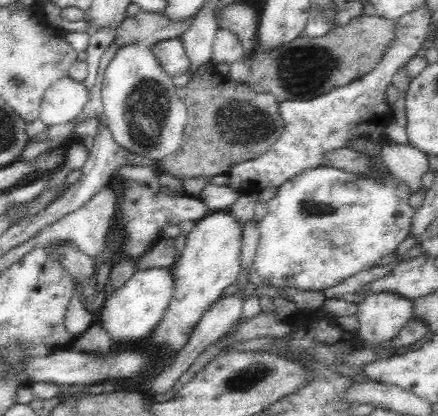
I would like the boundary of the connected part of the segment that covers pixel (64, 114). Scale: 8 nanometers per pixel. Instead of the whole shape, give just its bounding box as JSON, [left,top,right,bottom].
[39,76,89,130]

